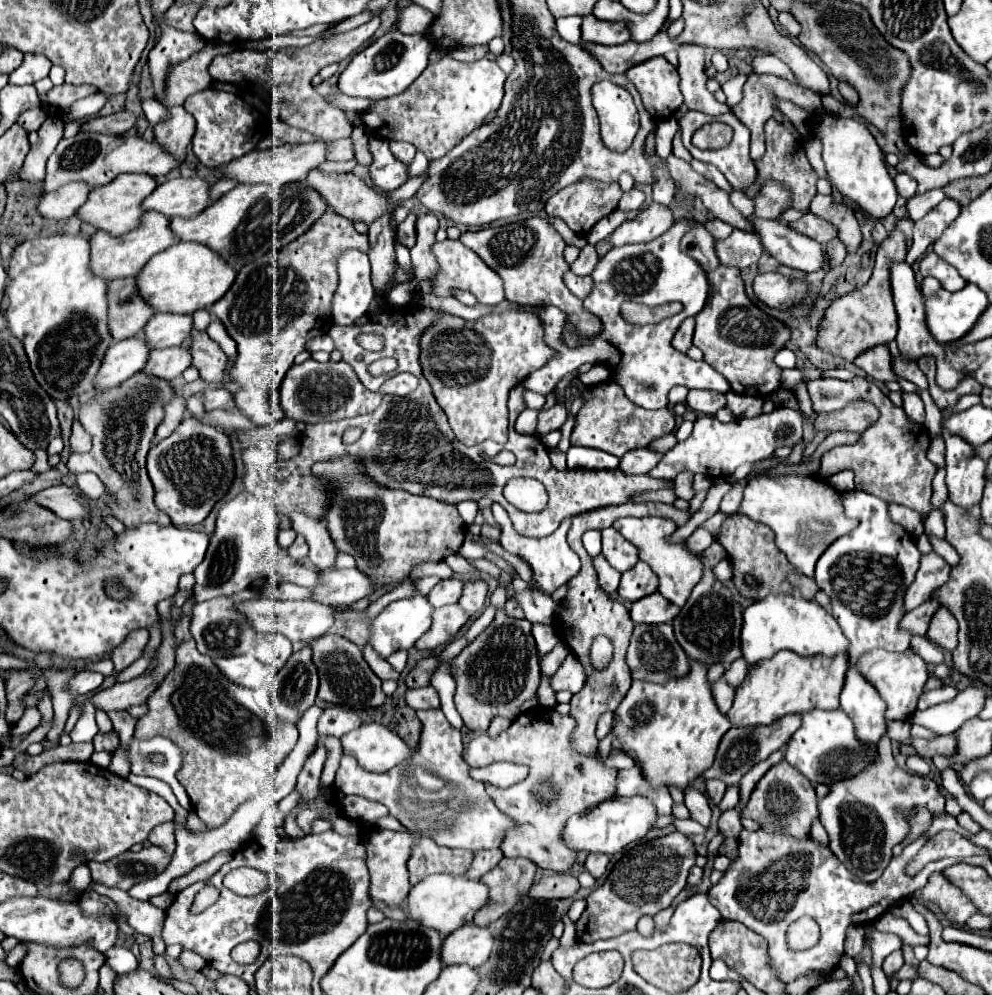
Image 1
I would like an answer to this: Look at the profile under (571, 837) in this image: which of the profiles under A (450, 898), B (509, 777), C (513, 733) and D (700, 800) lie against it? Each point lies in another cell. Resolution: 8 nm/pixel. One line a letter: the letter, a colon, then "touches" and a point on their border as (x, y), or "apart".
A: apart
B: apart
C: touches (579, 813)
D: apart

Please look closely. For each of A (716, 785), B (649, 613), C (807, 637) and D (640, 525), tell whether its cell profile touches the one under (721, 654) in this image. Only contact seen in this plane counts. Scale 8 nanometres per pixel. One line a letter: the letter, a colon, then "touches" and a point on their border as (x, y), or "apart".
A: apart
B: touches (676, 615)
C: touches (740, 634)
D: touches (697, 583)

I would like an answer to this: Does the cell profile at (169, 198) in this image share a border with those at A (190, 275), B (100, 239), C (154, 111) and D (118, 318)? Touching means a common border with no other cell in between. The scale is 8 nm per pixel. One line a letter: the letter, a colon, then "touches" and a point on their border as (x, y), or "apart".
A: apart
B: touches (159, 212)
C: apart
D: apart

